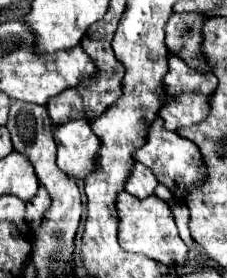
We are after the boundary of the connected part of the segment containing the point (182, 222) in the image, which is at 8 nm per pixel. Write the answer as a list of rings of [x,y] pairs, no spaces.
[[[185,205],[173,207],[173,217],[175,217],[175,223],[177,223],[177,227],[179,227],[181,239],[185,241],[185,245],[187,245],[189,249],[193,249],[197,243],[195,243],[195,239],[191,237],[191,231],[189,231],[189,209],[187,209]]]

